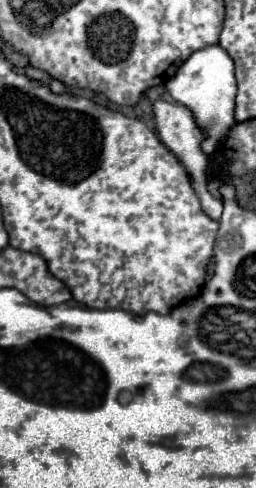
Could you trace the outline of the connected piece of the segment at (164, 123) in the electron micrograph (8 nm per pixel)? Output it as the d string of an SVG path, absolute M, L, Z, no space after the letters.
M154 86L154 88L148 88L148 90L146 90L146 96L148 96L148 100L152 102L152 110L154 110L158 138L162 140L162 144L164 144L166 148L170 148L170 150L176 154L176 158L178 158L178 160L182 162L182 166L186 168L188 178L190 178L190 184L192 184L192 188L196 190L196 194L198 194L198 198L200 198L200 204L202 204L204 214L206 214L208 218L212 218L212 220L220 220L222 210L224 210L224 208L222 208L222 202L220 202L218 198L214 198L214 196L208 192L208 188L206 188L206 184L208 184L208 178L206 178L208 156L206 156L206 152L200 148L200 144L202 144L204 138L206 138L206 132L196 124L194 114L192 114L186 106L162 100L164 90L166 90L164 86Z

